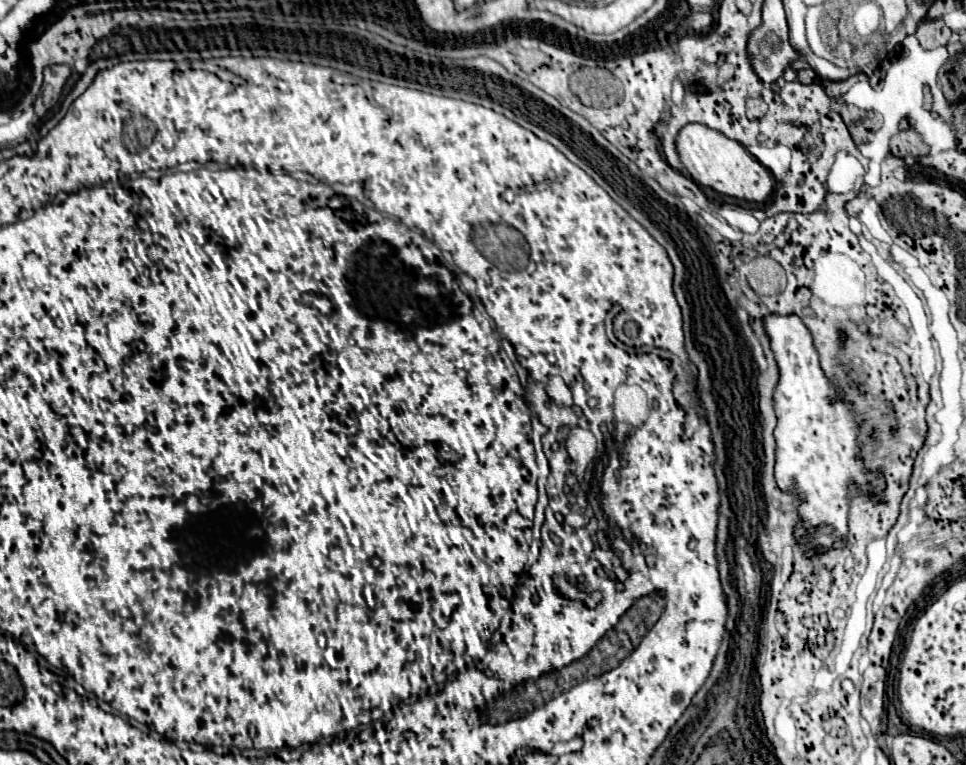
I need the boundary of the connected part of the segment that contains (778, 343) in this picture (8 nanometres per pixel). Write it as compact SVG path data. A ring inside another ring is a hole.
M773 314L765 318L765 328L771 336L771 348L781 370L781 380L775 388L775 412L779 416L779 424L775 428L775 478L779 488L795 490L797 494L807 496L799 508L801 522L797 526L797 536L817 524L831 524L837 534L847 534L847 482L855 480L865 486L865 475L866 479L883 478L863 470L861 462L855 458L859 454L859 446L855 442L851 408L841 402L837 390L831 388L823 376L805 324L797 316ZM831 400L837 400L837 404L831 406Z

